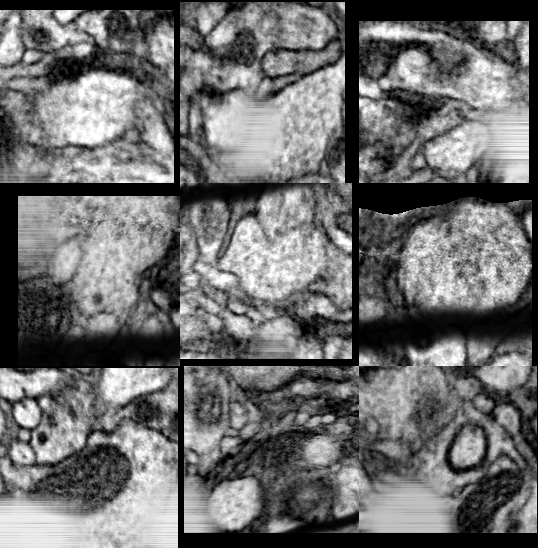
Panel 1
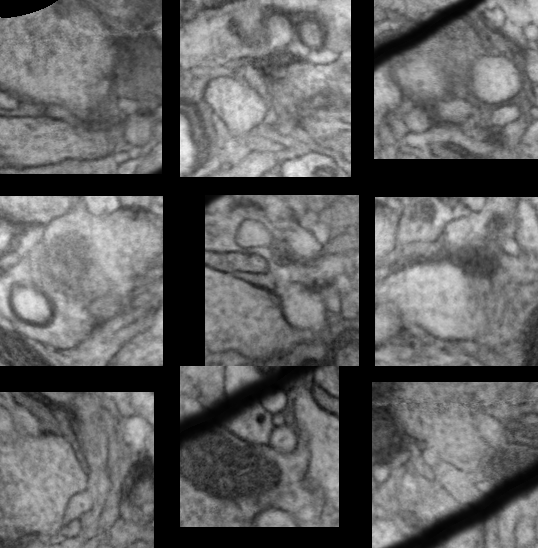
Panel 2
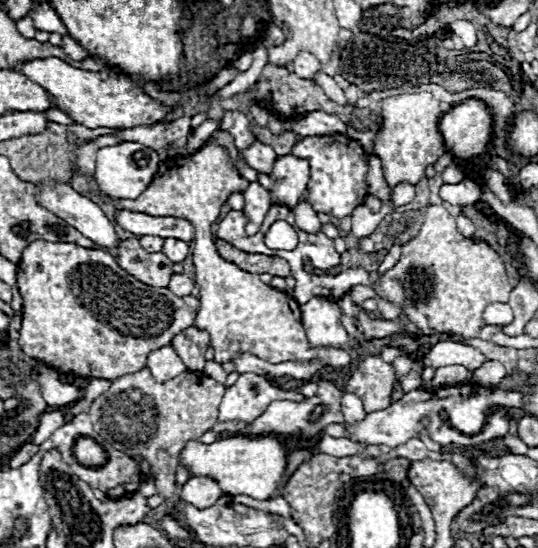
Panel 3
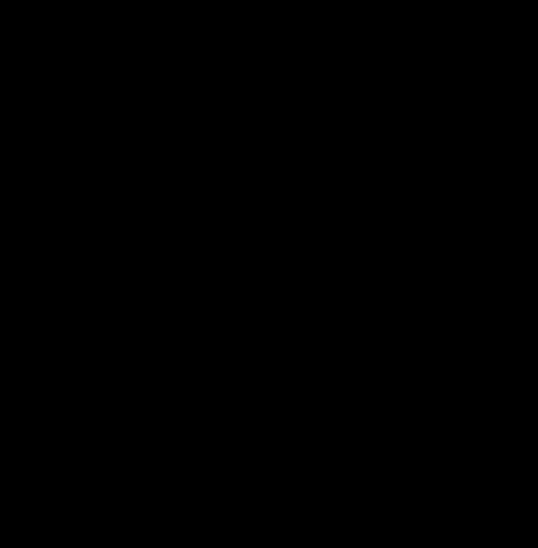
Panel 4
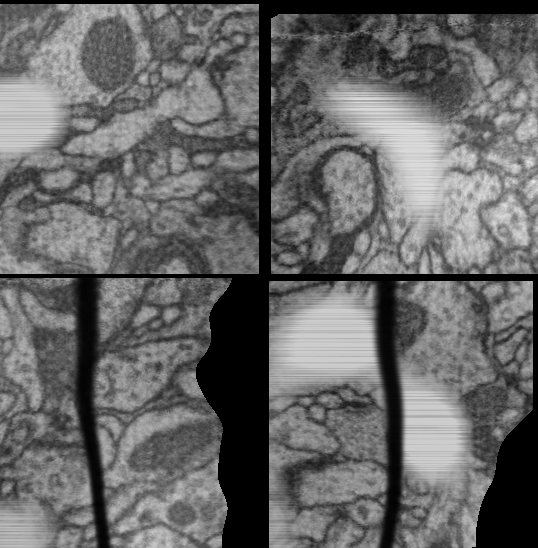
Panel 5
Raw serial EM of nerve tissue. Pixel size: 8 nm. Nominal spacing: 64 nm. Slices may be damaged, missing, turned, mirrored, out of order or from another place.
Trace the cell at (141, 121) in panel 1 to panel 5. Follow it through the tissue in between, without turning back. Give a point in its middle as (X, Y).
(365, 512)

